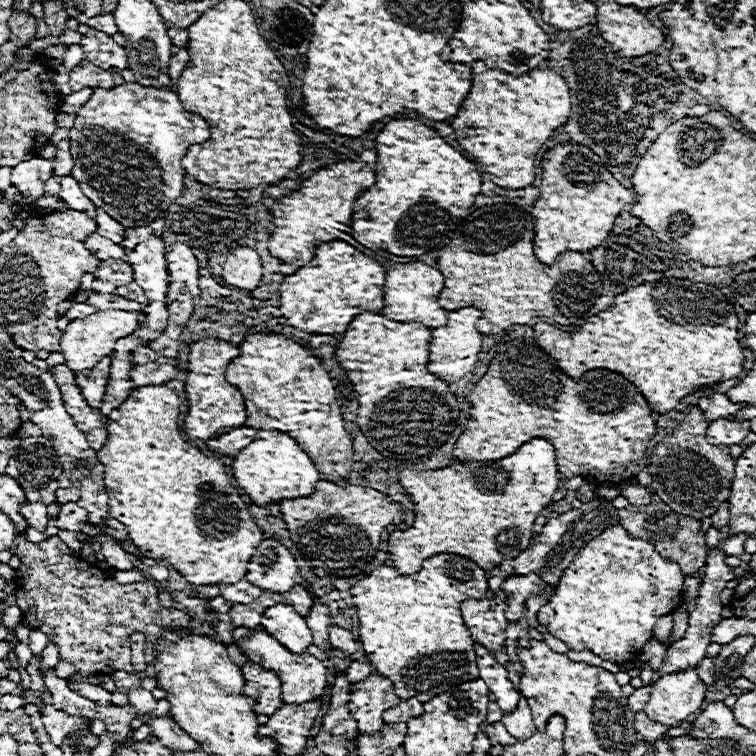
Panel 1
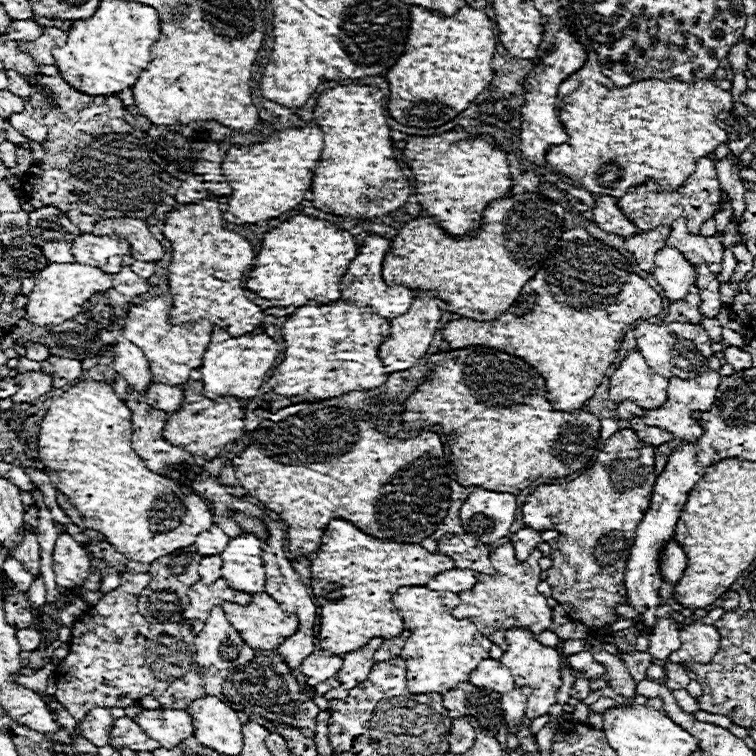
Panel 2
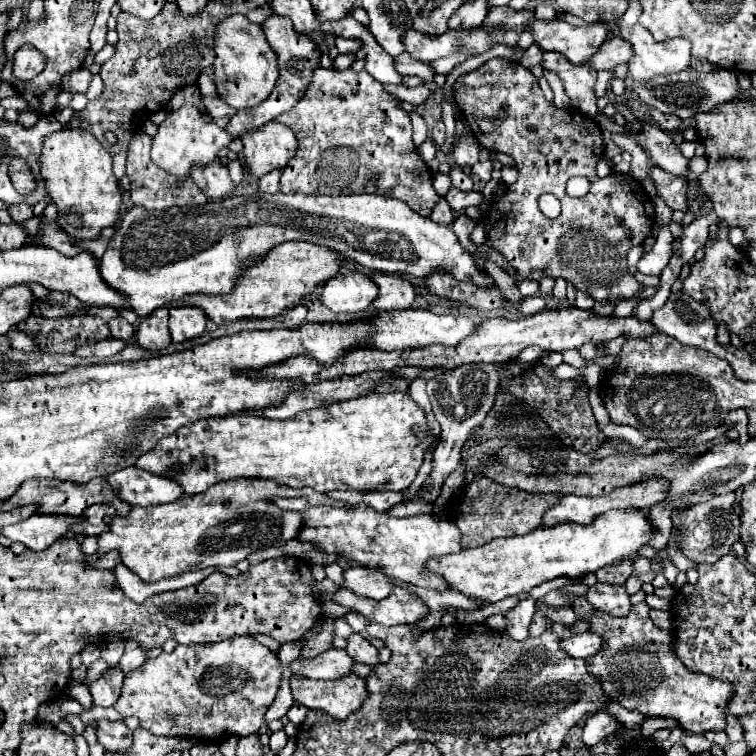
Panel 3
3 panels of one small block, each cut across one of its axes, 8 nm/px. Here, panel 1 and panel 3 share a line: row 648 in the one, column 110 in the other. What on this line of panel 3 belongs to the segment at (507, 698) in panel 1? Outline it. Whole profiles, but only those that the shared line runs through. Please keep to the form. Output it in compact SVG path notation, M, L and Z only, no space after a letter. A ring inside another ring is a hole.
M136 466L122 468L106 478L108 486L112 486L114 494L128 502L130 506L154 506L154 504L168 504L182 496L182 488L172 480L162 476L148 476Z

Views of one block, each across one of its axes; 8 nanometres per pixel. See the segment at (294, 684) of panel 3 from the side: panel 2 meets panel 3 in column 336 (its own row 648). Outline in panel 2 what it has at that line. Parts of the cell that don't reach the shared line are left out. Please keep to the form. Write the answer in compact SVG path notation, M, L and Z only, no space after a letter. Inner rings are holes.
M692 622L684 626L680 632L680 640L682 640L680 650L672 652L672 656L668 658L678 664L682 662L706 664L720 650L720 634L712 624Z

